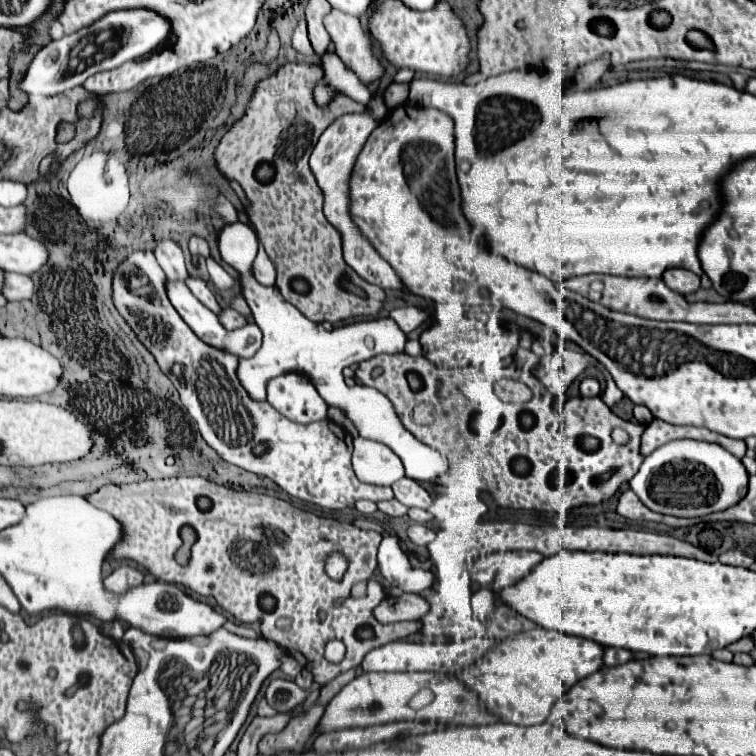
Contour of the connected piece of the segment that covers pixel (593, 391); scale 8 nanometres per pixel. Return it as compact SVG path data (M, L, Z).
M586 377L581 381L579 389L583 396L597 396L601 386L599 386L599 382L595 378Z

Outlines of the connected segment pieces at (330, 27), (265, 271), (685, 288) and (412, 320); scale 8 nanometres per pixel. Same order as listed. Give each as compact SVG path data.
M331 10L325 16L325 28L331 34L335 54L347 64L351 72L359 76L363 84L379 82L385 74L383 64L373 52L373 38L361 26L359 18L339 10Z
M259 250L255 264L253 264L253 276L263 284L263 286L275 286L275 278L277 278L277 270L273 266L273 262L269 260L269 256Z
M669 268L663 272L663 282L679 294L689 294L699 288L699 276L685 268Z
M415 306L395 308L395 310L391 310L391 318L397 322L397 326L399 326L405 334L413 332L413 330L419 328L423 322L429 320L429 316L427 316L421 308L415 308Z

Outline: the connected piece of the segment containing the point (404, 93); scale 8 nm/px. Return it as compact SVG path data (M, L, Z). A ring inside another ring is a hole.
M393 82L383 94L389 110L403 106L407 102L407 96L409 96L409 84L397 84L397 82Z

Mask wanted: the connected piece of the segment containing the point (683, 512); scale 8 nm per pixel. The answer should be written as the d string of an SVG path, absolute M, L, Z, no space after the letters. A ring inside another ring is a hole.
M673 440L645 456L639 472L629 480L639 500L661 514L693 518L727 510L747 494L747 470L739 458L713 442Z

